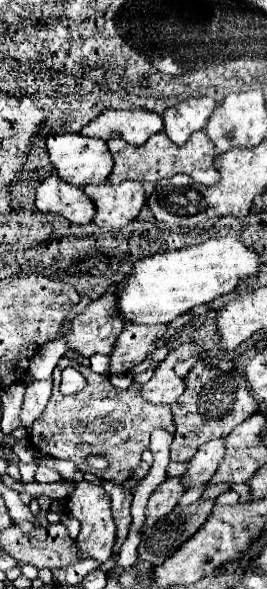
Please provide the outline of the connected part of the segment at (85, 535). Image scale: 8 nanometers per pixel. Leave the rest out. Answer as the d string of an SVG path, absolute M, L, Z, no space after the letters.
M78 482L74 494L70 494L68 502L64 502L64 508L68 514L72 514L74 518L80 520L80 534L76 538L78 558L80 560L94 558L96 562L104 564L112 556L112 548L116 542L116 524L114 524L114 518L110 512L110 498L104 492L104 488L90 484L90 482Z

